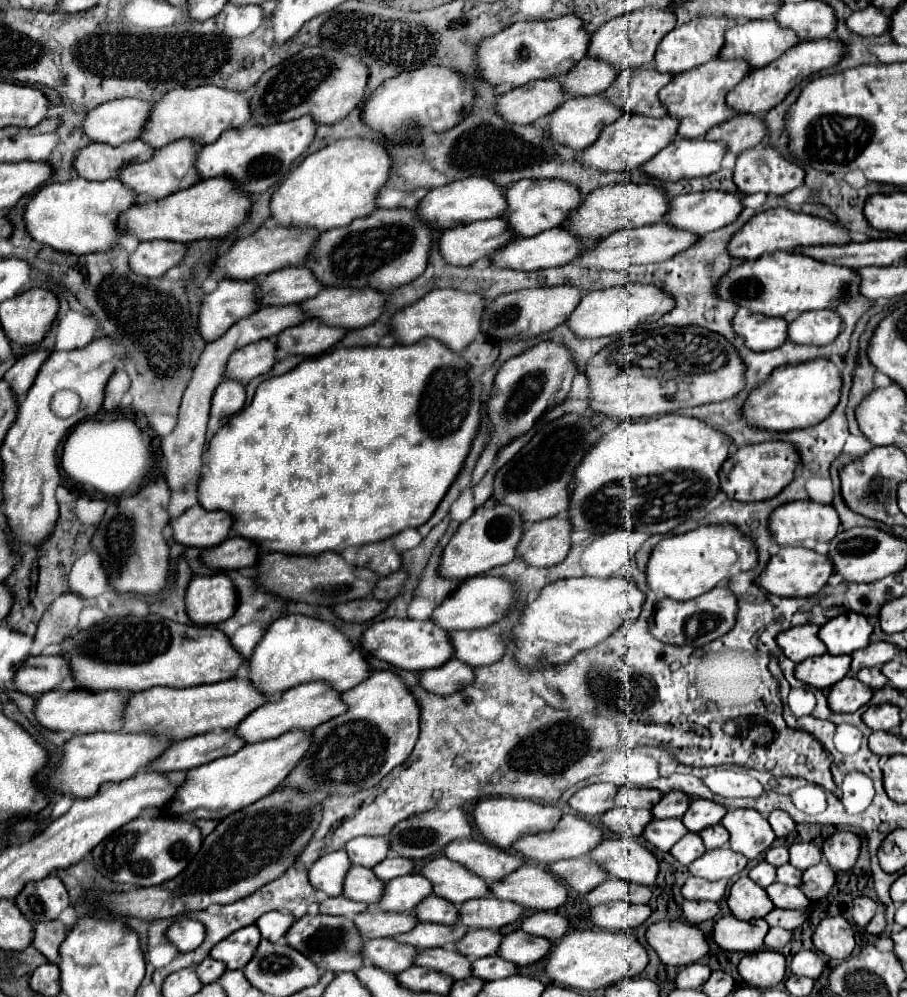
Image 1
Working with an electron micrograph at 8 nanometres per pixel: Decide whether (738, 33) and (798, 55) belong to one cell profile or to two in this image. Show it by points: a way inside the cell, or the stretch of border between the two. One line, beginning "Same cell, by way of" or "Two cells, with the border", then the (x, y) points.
Two cells, with the border (750, 70), (768, 66), (773, 60), (780, 58), (785, 50), (796, 46), (800, 41)

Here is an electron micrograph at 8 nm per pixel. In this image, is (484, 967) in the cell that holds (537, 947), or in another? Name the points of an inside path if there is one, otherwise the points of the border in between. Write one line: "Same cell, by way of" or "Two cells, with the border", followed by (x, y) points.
Two cells, with the border (496, 955), (500, 956), (503, 960), (506, 960), (507, 962), (512, 962), (513, 964), (516, 964), (520, 969)

